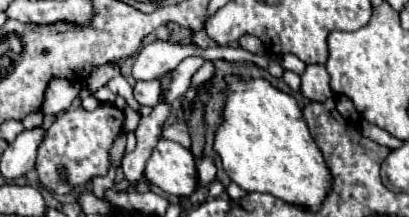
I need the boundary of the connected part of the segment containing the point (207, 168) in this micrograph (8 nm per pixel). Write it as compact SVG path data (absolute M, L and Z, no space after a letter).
M208 156L208 158L202 160L202 164L200 164L200 178L202 178L202 182L206 184L206 182L212 180L212 176L216 176L216 166L214 166L214 160Z

